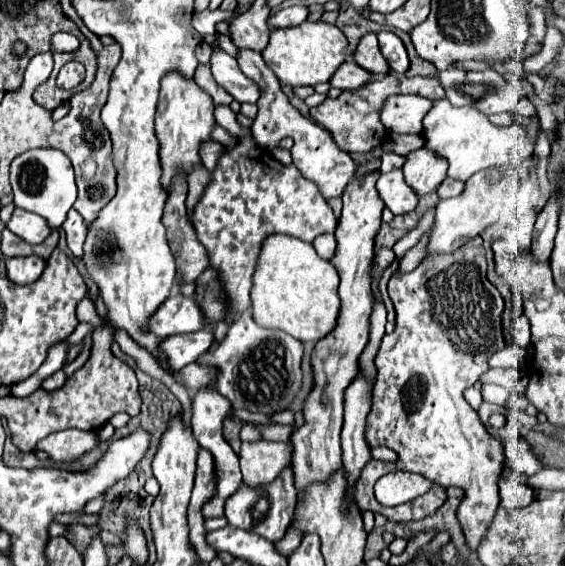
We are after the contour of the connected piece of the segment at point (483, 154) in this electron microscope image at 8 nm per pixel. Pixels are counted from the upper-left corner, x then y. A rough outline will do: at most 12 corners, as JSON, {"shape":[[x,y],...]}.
{"shape":[[435,100],[427,148],[447,176],[519,164],[533,144],[519,124],[495,126],[471,106]]}

